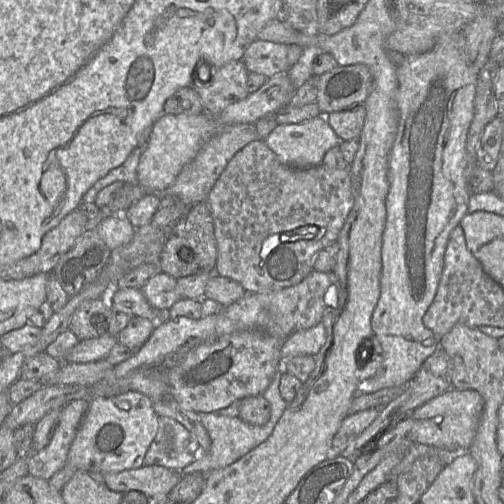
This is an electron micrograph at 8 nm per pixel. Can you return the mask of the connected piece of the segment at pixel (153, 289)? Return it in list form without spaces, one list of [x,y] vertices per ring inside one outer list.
[[[158,271],[141,289],[149,304],[156,310],[169,311],[182,297],[176,290],[177,279]]]

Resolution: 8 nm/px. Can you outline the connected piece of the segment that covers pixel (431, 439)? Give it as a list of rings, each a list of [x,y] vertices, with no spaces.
[[[452,387],[412,412],[407,437],[415,443],[448,450],[468,449],[476,435],[483,407],[484,400],[477,391]]]

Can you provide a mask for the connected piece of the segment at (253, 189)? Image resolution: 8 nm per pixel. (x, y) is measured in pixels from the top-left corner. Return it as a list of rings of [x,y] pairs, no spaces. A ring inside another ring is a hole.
[[[258,138],[232,157],[210,190],[206,204],[212,216],[217,244],[216,274],[236,281],[247,292],[267,292],[294,286],[314,269],[316,254],[337,241],[344,222],[353,208],[350,166],[345,169],[333,169],[322,163],[309,168],[293,168],[281,163],[264,140]],[[309,225],[318,227],[318,232],[313,237],[303,237],[311,235],[309,230],[303,230],[304,233],[294,231]],[[276,234],[280,235],[279,243],[275,245],[270,243],[267,246],[269,237]]]

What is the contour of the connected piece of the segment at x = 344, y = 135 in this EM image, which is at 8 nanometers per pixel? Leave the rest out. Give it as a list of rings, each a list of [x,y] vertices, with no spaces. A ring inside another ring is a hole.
[[[364,104],[357,105],[351,109],[333,112],[324,115],[325,120],[335,131],[341,140],[358,140],[361,135],[366,117]]]

